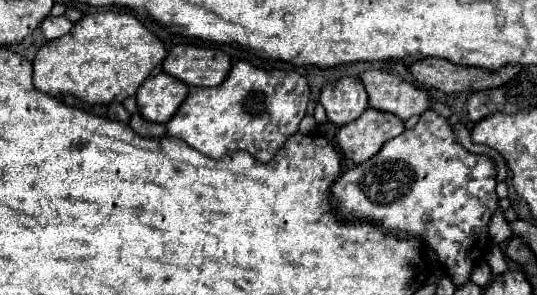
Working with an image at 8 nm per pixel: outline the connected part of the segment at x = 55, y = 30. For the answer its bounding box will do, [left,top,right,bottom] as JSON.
[42,16,72,40]

